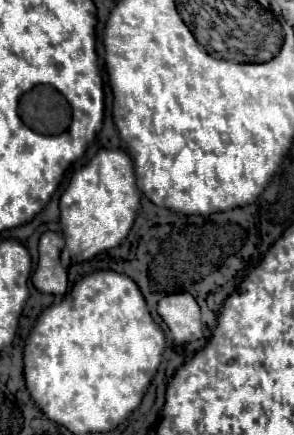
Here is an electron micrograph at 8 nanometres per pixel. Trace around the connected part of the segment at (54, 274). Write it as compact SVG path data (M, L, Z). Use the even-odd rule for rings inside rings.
M45 232L39 240L39 264L31 278L39 292L65 294L67 290L67 270L61 266L61 250L65 242L57 232Z

